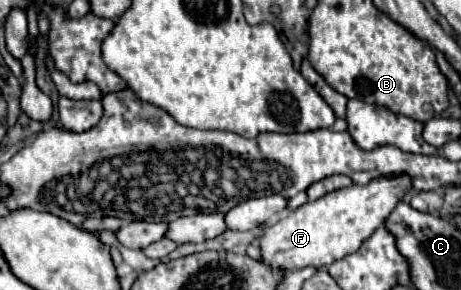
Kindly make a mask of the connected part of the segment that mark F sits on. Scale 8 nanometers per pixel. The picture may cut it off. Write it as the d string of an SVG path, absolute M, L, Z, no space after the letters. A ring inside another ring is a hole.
M386 177L374 179L368 185L352 185L346 189L332 191L322 199L308 201L302 207L290 211L284 219L274 223L272 227L264 227L258 245L262 253L262 263L268 269L278 271L296 271L302 267L322 267L330 265L354 251L368 239L382 223L386 215L396 207L398 199L402 199L410 191L410 177Z

